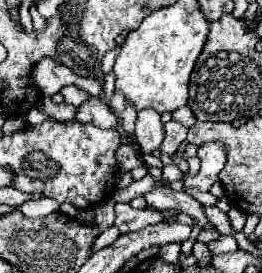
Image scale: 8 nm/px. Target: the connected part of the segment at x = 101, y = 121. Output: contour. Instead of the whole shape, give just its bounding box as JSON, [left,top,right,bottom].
[75,96,117,128]

